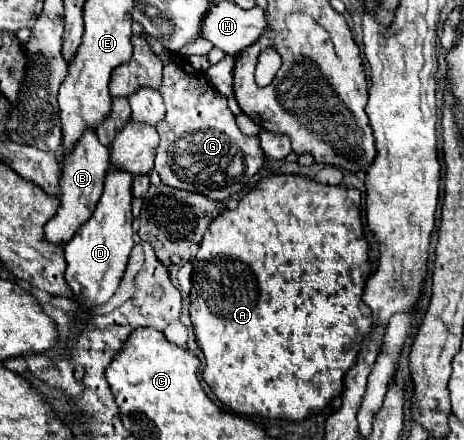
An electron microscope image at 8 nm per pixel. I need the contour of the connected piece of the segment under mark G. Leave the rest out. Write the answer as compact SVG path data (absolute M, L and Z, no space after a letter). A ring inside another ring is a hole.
M149 38L149 44L163 62L159 92L167 108L165 118L157 124L161 142L155 154L155 172L161 176L161 182L171 188L205 194L213 200L225 200L237 194L263 166L265 156L259 138L245 136L237 128L227 100L213 90L207 76L201 70L195 70L185 56L165 50L157 40Z

